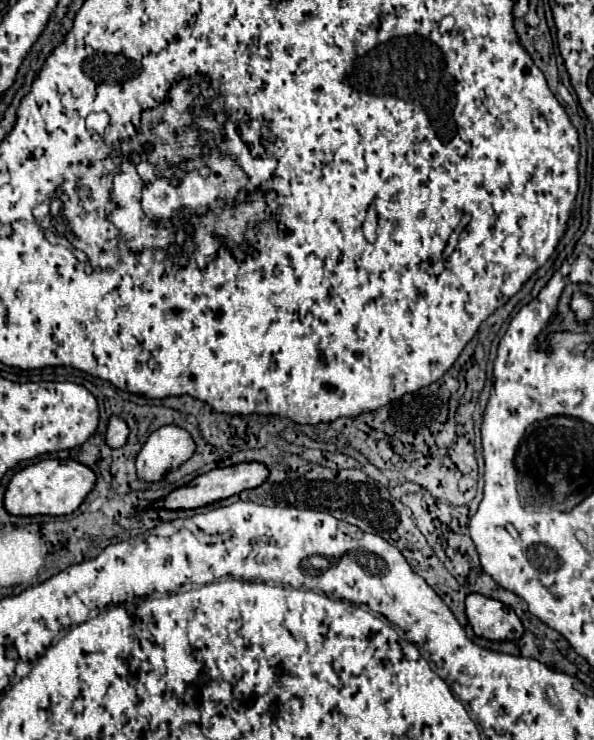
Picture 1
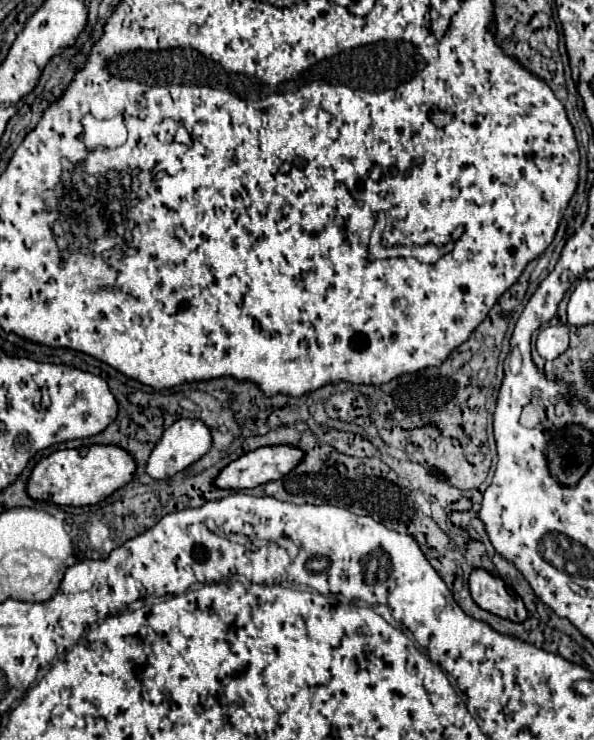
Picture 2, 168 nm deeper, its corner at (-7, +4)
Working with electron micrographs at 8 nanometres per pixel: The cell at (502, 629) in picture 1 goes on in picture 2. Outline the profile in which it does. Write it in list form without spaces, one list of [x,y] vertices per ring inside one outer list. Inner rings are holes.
[[[473,570],[469,590],[479,608],[511,622],[527,620],[527,610],[521,598],[501,578],[495,578],[485,570]]]

